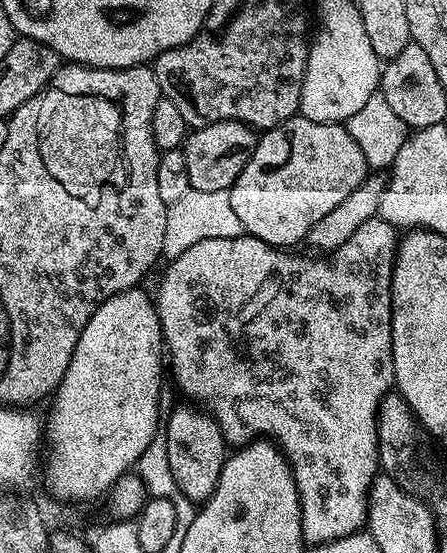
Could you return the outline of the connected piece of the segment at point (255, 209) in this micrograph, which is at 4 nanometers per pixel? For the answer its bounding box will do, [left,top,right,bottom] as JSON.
[228,116,369,248]

